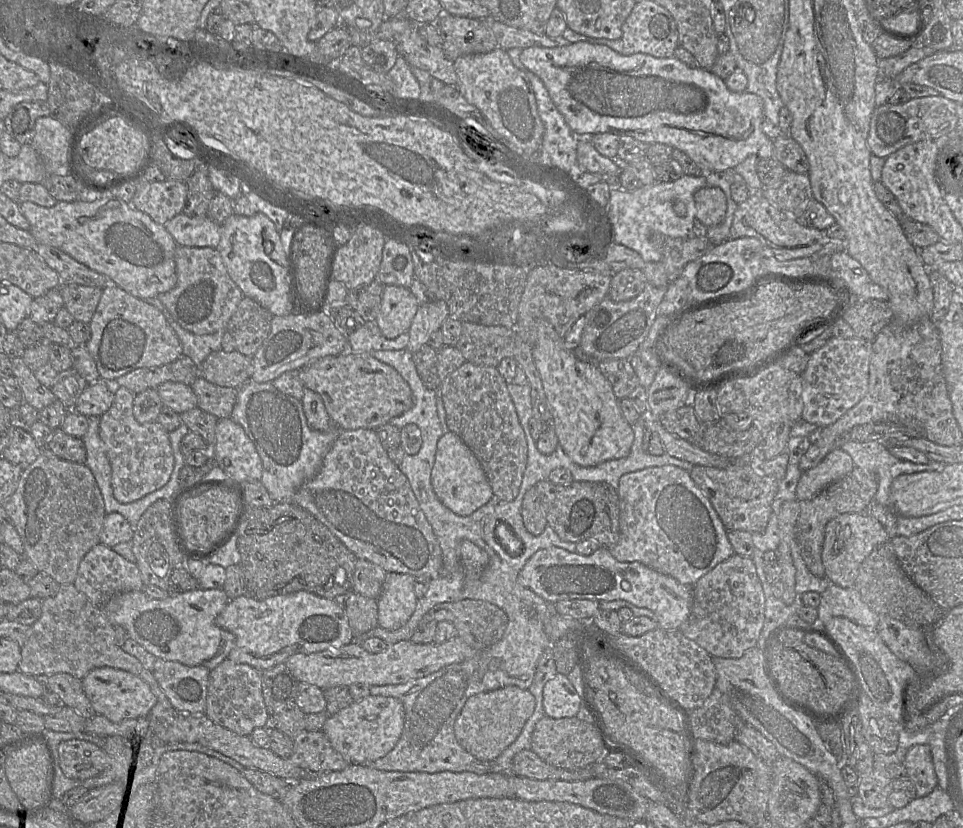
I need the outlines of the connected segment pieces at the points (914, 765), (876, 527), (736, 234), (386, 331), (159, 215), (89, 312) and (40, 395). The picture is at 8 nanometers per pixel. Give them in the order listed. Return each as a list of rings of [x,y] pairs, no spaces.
[[[928,744],[911,746],[904,758],[908,778],[913,783],[917,797],[930,794],[937,786],[937,776]]]
[[[867,512],[846,513],[830,520],[825,527],[822,562],[827,579],[843,588],[854,588],[859,568],[869,554],[890,537],[884,526]]]
[[[761,192],[752,193],[750,197],[738,204],[730,227],[729,239],[742,237],[755,238],[769,248],[777,259],[793,260],[809,258],[818,252],[830,240],[825,230],[818,230],[802,224],[792,214],[786,214],[772,205]]]
[[[386,285],[375,322],[383,336],[394,339],[408,332],[418,308],[409,288]]]
[[[166,179],[161,182],[139,181],[131,205],[164,225],[182,213],[186,202],[187,185],[184,181]]]
[[[74,283],[62,284],[60,292],[64,307],[75,321],[90,323],[100,301],[103,289]]]
[[[21,357],[12,358],[11,367],[23,393],[23,401],[41,410],[57,399],[51,388],[47,388],[37,380],[34,372],[26,366]]]

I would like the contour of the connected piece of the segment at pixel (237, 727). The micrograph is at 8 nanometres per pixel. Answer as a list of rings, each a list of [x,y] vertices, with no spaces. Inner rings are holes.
[[[228,658],[223,660],[210,670],[204,714],[214,723],[243,736],[250,736],[254,729],[270,725],[271,716],[266,709],[262,696],[262,671],[247,664],[234,663]]]

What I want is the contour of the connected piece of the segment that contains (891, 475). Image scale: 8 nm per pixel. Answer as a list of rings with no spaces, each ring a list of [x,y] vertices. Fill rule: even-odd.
[[[850,440],[841,447],[850,455],[855,467],[868,470],[877,476],[878,489],[873,500],[879,504],[890,505],[890,486],[895,477],[923,471],[941,471],[945,466],[945,463],[936,461],[923,464],[900,460],[889,452],[886,442],[888,441]]]

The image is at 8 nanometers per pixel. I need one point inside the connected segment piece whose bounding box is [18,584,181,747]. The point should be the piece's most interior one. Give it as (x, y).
(72, 635)

